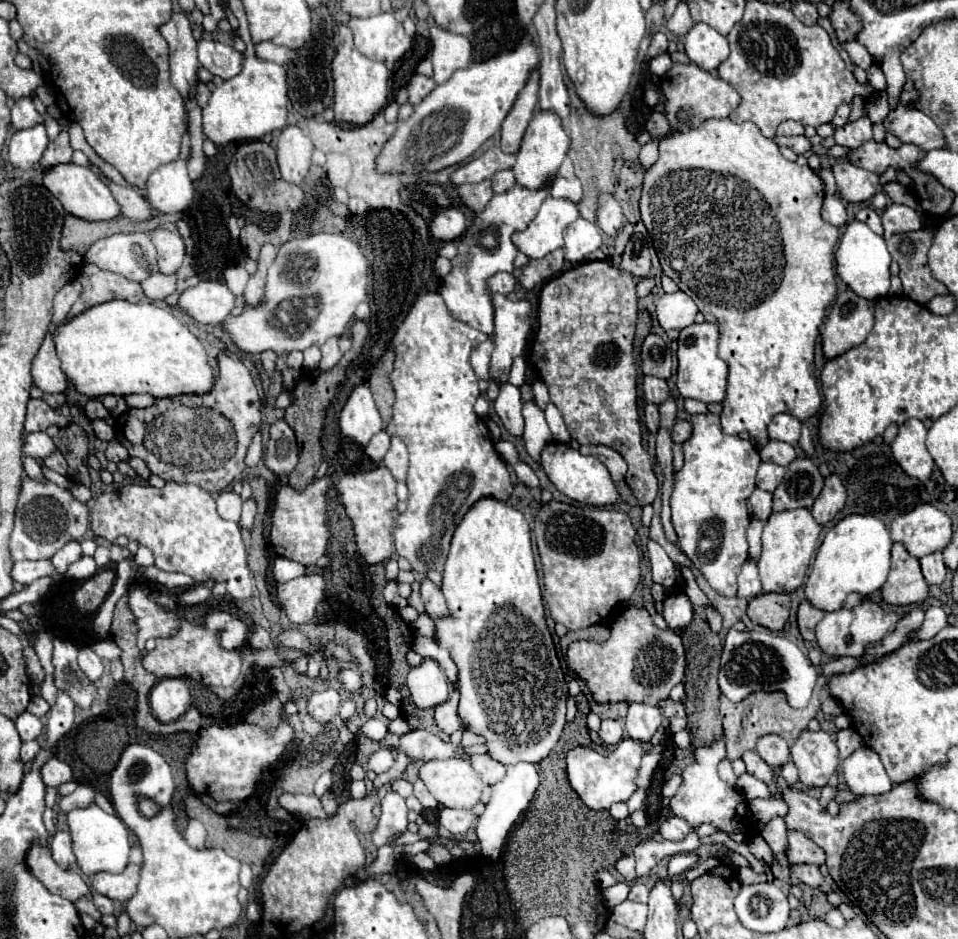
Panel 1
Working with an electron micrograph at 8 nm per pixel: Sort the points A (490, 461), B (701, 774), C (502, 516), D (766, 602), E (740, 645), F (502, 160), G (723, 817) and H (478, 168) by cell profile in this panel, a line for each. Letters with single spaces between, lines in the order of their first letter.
A
B G
C
D
E
F H

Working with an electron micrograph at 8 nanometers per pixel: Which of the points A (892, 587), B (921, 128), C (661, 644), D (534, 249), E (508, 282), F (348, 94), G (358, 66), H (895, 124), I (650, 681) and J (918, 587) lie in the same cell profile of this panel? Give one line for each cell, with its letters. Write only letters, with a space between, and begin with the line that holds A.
A J
B H
C I
D
E
F G

